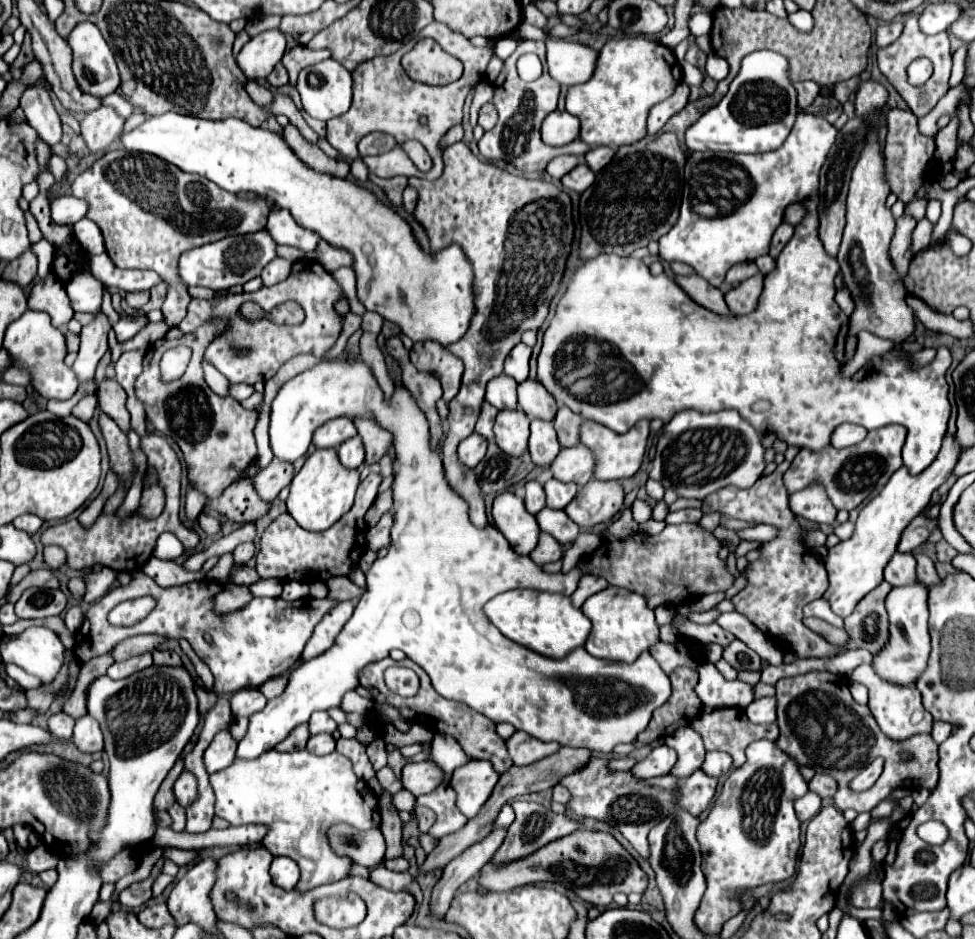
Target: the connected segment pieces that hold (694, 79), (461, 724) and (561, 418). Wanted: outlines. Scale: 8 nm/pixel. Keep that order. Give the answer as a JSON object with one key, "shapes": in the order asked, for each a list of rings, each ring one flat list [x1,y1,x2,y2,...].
{"shapes":[[[685,63,685,77,683,77,683,81,689,87,699,87,701,81,703,81,703,73,697,67,693,67,691,63]],[[385,657,381,661,375,661,375,663,369,663,365,665,365,669,361,669,361,675,359,675,359,683,365,687,371,687,371,691,375,693,375,689,385,697,387,703,391,703,393,707,397,709,407,709,411,713,407,713,407,717,415,723,421,723,425,727,429,727,431,731,441,731,441,733,447,733,451,737,455,737,459,741,459,745,463,747,463,751,467,753,467,757,473,757,473,759,487,759,493,763,495,771,501,775,505,773,513,761,509,759,509,753,507,753,507,747,505,747,505,739,501,739,497,733,495,733,495,723,491,719,487,719,485,715,473,711,471,707,465,707,465,703,457,703,457,701,449,701,441,695,437,695,437,691,433,691,433,685,431,685,431,679,429,675,413,661,409,659,403,659,399,665,405,665,405,667,411,667,413,671,417,671,419,679,421,679,421,689,415,697,399,697,395,693,391,693,383,681,383,671,389,667,389,663,399,663,399,661,391,661,391,657]],[[559,407,555,415,555,431,561,447,573,447,579,443,579,425,581,425,581,415,573,413,569,407]]]}

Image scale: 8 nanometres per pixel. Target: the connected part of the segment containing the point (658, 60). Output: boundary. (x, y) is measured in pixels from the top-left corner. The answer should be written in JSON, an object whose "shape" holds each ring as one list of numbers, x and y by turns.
{"shape":[[645,37,611,39,603,45,593,77,567,91,565,107,581,121,581,141,597,145,631,145,645,137,649,109,673,95,681,83,681,65,673,51]]}

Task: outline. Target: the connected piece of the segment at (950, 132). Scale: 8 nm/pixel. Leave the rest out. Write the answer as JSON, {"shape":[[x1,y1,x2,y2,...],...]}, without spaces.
{"shape":[[957,117,951,119,951,123,943,129,937,131,935,135,935,141,937,141,937,149,935,149,935,159,945,163,947,159,951,159,955,155,955,149,957,149]]}

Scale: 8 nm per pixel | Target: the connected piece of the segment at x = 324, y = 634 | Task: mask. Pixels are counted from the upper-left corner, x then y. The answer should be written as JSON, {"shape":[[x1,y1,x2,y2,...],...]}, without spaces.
{"shape":[[343,601,339,603,317,627,315,627,315,633,313,637,309,639,303,655,301,655,301,661,309,661,309,657,317,657,321,653,325,653,333,643,335,643,335,637,341,633,341,627,349,621,353,613,353,603,351,601]]}

